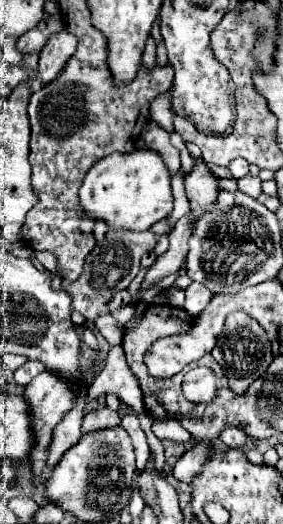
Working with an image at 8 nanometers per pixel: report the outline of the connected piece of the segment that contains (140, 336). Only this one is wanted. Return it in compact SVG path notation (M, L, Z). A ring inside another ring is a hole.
M169 303L149 305L143 315L143 321L137 327L127 329L123 337L127 365L131 367L131 371L135 371L135 375L147 375L145 373L147 367L143 363L145 351L157 339L175 335L181 331L189 331L191 325L193 325L193 319L187 315L187 311L179 307L171 307Z

